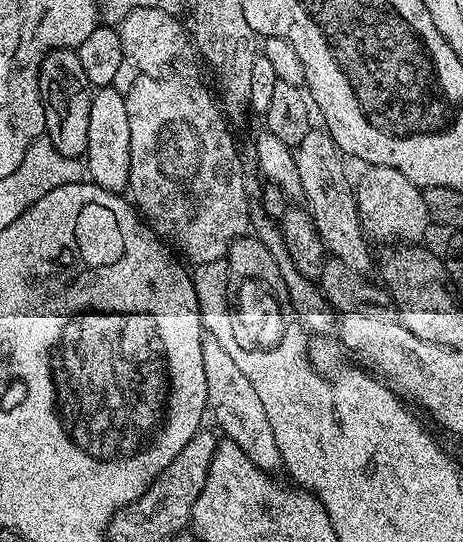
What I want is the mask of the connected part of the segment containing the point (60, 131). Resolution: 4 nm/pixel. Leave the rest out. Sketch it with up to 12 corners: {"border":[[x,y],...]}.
{"border":[[78,50],[39,67],[46,138],[86,156],[93,88]]}

